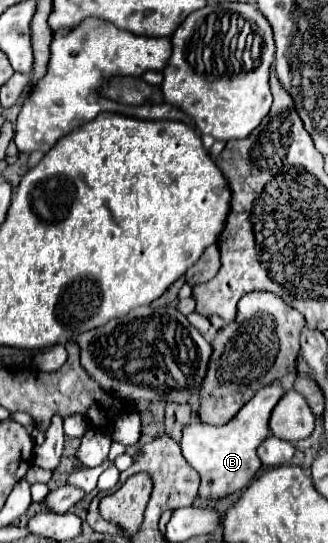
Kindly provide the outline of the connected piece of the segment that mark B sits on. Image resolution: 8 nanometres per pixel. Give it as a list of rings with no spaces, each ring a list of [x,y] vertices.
[[[272,382],[260,388],[254,398],[242,406],[242,410],[224,426],[210,426],[202,422],[192,422],[184,428],[182,436],[182,454],[186,462],[200,474],[200,496],[206,500],[216,500],[236,490],[242,490],[250,478],[262,466],[260,458],[256,458],[258,446],[270,436],[268,420],[272,408],[284,396],[284,388],[280,382]]]

